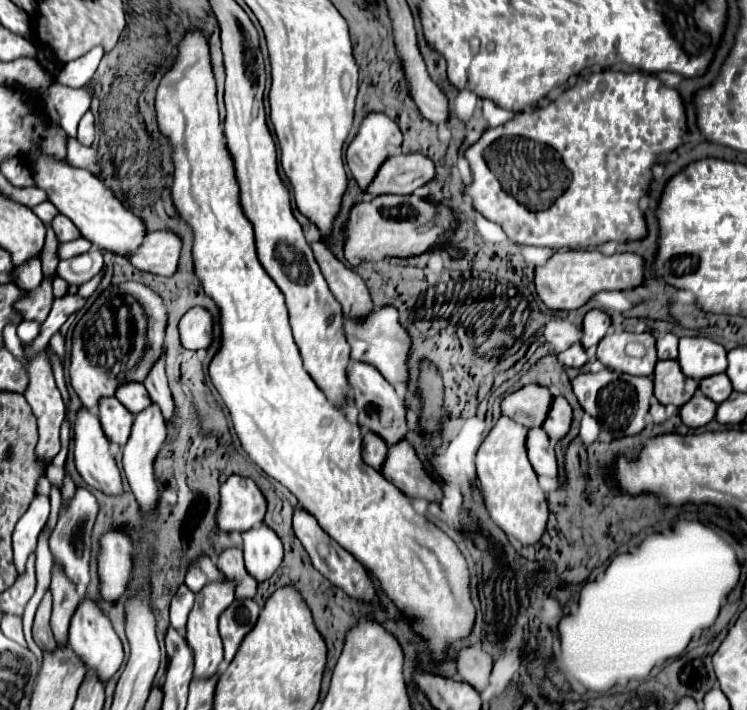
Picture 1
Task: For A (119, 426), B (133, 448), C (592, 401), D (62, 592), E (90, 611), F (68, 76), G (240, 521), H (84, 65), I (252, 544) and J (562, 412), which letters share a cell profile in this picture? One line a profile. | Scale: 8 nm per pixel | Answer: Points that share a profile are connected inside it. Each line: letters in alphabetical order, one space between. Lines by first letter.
A
B
C
D
E
F H
G
I
J

